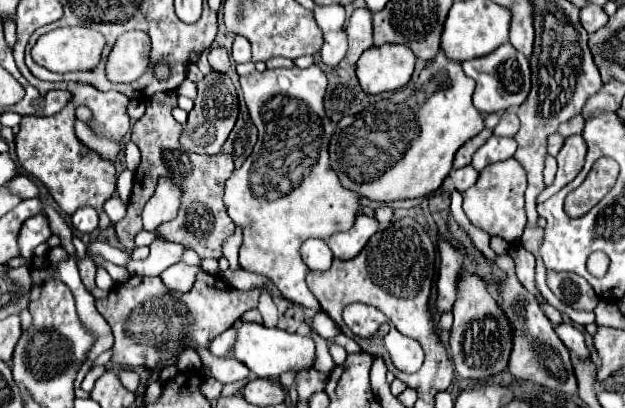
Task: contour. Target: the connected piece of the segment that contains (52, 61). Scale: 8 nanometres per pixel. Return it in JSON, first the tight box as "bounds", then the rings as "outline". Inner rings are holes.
{"bounds":[32,26,106,72],"outline":[[[68,26],[68,28],[56,28],[42,38],[38,38],[36,46],[32,48],[32,58],[52,70],[52,72],[80,72],[80,70],[94,70],[100,64],[102,50],[106,46],[104,36],[98,30],[86,28],[86,26]]]}

